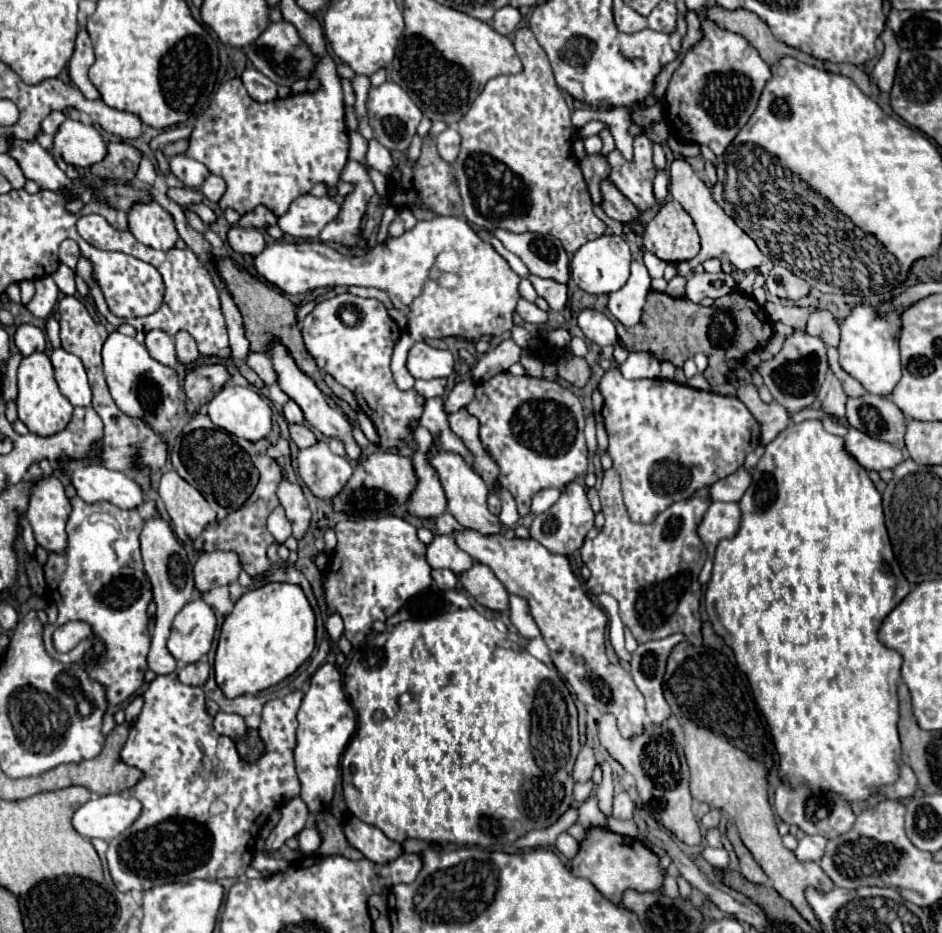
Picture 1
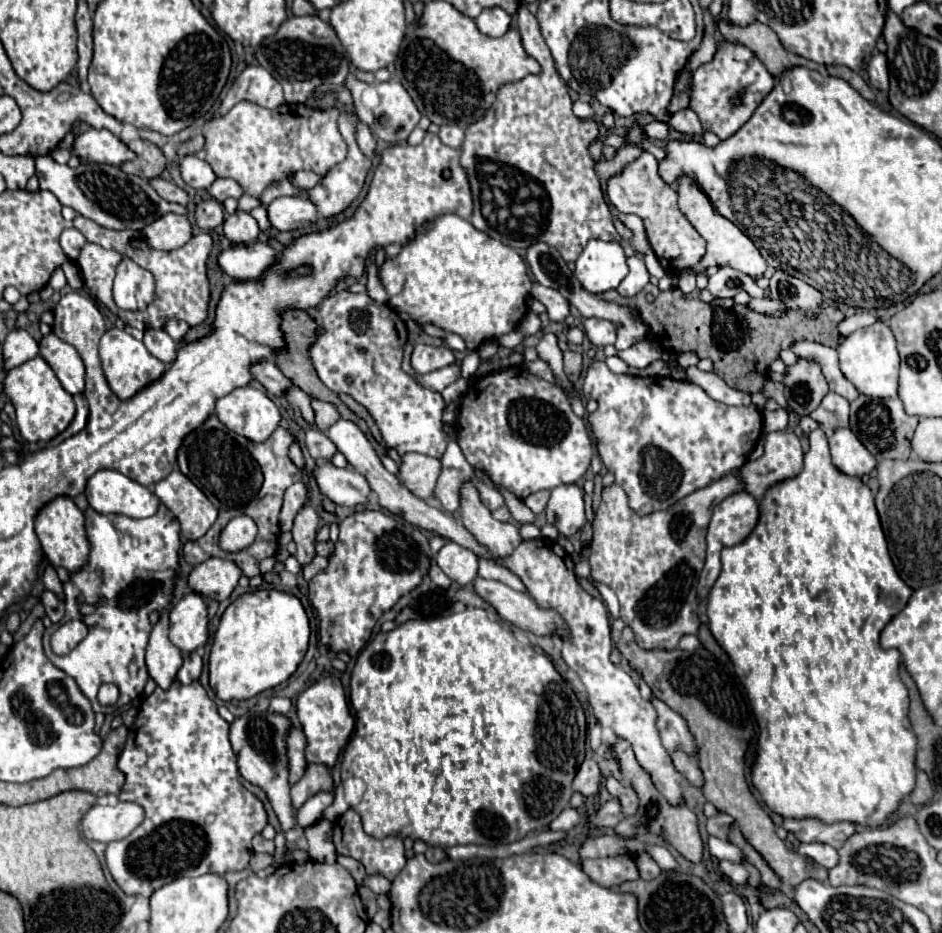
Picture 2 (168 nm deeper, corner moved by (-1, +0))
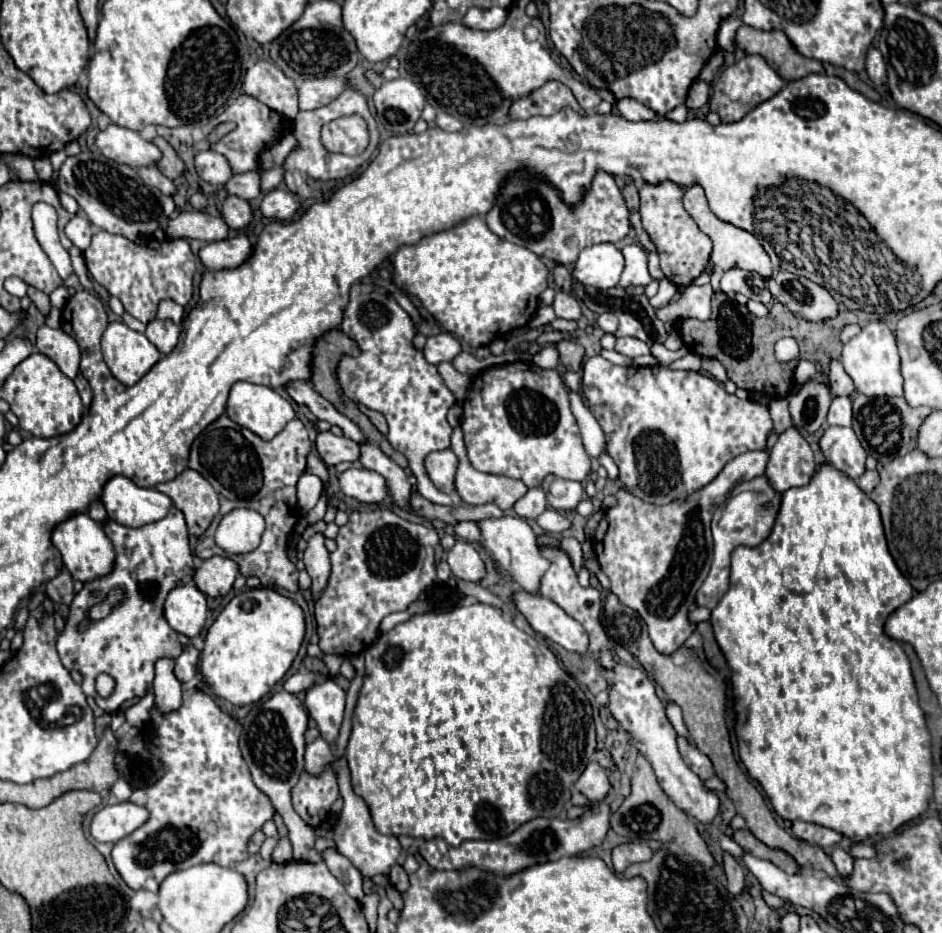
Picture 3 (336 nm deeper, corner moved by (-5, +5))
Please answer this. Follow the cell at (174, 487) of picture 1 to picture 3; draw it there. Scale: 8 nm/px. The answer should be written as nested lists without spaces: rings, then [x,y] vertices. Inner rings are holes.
[[[194,469],[182,471],[182,475],[172,481],[158,483],[156,489],[168,495],[184,513],[190,535],[200,537],[218,513],[220,505],[214,487]]]

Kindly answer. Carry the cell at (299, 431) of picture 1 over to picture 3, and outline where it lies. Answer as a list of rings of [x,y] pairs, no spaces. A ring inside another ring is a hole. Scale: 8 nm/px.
[[[322,431],[316,437],[316,451],[326,465],[338,465],[342,461],[358,461],[360,459],[360,445],[342,437],[336,437],[330,431]]]

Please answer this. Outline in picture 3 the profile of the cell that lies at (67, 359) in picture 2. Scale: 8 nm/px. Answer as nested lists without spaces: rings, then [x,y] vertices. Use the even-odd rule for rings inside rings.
[[[42,325],[38,329],[36,347],[42,355],[50,357],[64,375],[76,379],[80,369],[80,351],[78,343],[70,335],[66,335],[62,329],[52,329],[48,325]]]

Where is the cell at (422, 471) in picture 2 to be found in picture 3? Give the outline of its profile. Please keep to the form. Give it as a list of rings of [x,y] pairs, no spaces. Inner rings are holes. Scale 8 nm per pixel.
[[[452,449],[436,451],[426,457],[426,471],[428,471],[432,483],[444,493],[454,491],[456,467],[458,467],[458,457],[452,453]]]

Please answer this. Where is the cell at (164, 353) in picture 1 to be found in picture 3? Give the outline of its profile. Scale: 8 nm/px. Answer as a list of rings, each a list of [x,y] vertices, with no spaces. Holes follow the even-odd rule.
[[[154,319],[146,327],[146,337],[156,345],[156,349],[160,353],[168,355],[176,347],[176,343],[178,343],[180,327],[174,321],[170,321],[170,319],[164,319],[164,321]]]

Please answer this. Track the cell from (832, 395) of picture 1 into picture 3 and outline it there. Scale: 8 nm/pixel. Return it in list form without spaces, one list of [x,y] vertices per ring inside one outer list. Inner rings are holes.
[[[836,397],[828,411],[828,425],[850,427],[852,425],[852,403],[848,397]]]

